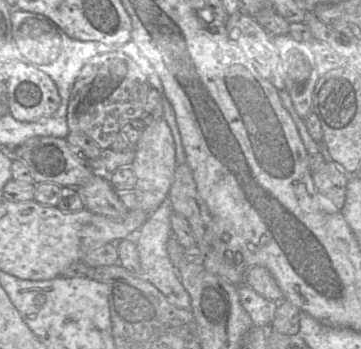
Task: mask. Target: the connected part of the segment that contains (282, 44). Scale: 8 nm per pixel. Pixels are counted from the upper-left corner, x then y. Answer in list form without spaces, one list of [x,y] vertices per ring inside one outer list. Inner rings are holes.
[[[277,35],[274,42],[283,63],[284,91],[290,96],[296,114],[304,119],[313,113],[313,92],[321,77],[317,72],[314,55],[306,43],[298,42],[289,35]]]

